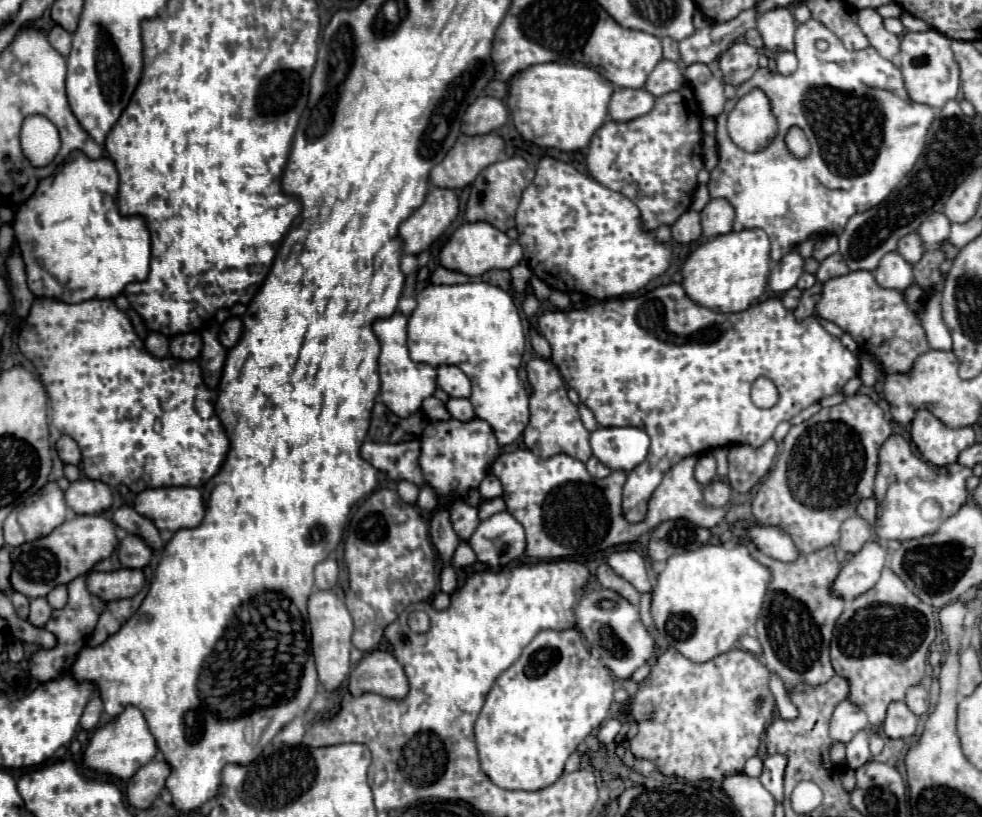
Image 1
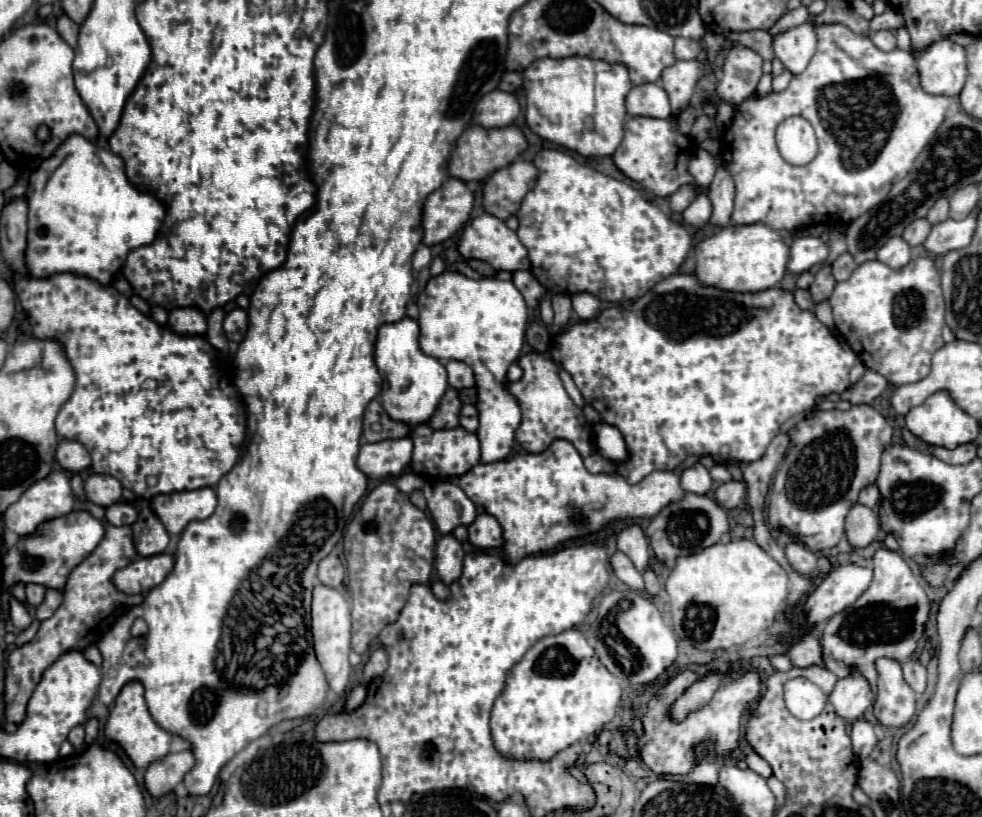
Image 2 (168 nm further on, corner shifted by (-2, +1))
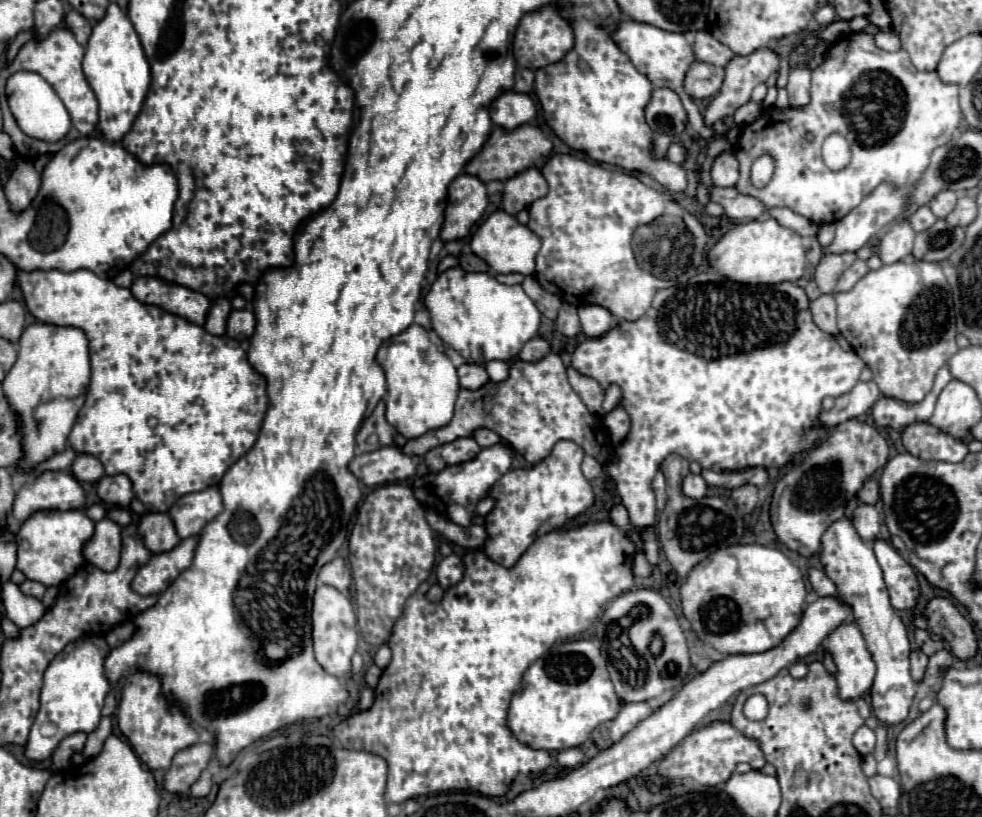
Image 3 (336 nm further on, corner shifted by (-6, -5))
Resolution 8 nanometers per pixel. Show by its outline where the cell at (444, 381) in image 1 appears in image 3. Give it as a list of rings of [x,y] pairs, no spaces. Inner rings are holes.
[[[461,364],[461,366],[457,368],[457,372],[459,372],[461,388],[477,390],[477,388],[481,388],[483,384],[489,382],[489,374],[487,374],[485,368],[479,366],[479,364]]]

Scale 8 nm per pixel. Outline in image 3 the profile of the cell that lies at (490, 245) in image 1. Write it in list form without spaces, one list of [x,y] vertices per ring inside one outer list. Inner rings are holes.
[[[505,210],[493,212],[483,224],[479,224],[479,228],[471,238],[471,250],[479,258],[483,258],[489,264],[489,268],[497,274],[509,274],[509,272],[519,272],[525,276],[533,274],[533,264],[539,248],[541,248],[539,236],[525,224],[521,224],[515,216],[507,214]]]

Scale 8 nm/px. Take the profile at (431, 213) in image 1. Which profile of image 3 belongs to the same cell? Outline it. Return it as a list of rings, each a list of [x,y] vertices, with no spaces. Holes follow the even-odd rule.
[[[461,174],[449,184],[449,208],[445,212],[445,224],[441,240],[465,238],[487,208],[487,188],[477,176]]]

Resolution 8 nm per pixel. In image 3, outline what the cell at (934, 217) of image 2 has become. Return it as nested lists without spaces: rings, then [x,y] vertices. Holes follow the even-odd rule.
[[[941,190],[931,202],[929,202],[929,208],[933,210],[933,214],[937,218],[945,218],[957,204],[957,194],[953,190]]]

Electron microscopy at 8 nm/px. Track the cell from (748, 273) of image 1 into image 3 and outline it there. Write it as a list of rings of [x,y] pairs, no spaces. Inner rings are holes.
[[[761,218],[761,220],[751,220],[751,222],[741,222],[733,226],[707,254],[709,264],[719,270],[723,276],[729,276],[731,280],[743,282],[743,284],[777,284],[777,282],[795,282],[805,274],[807,268],[807,258],[805,258],[805,246],[803,238],[793,232],[787,226],[781,226],[775,218]]]

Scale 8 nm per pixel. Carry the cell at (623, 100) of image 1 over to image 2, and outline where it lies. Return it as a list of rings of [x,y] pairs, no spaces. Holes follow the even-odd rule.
[[[641,84],[631,88],[631,92],[625,98],[625,108],[629,116],[649,116],[649,118],[671,116],[667,94],[659,84]]]

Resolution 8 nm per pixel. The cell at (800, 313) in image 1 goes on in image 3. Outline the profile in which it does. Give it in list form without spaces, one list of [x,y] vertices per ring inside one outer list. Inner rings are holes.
[[[855,252],[843,254],[823,254],[819,264],[815,266],[815,282],[823,294],[833,294],[839,276],[857,260]]]

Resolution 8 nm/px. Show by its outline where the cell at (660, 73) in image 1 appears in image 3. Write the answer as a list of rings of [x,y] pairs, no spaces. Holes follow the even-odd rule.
[[[695,62],[693,68],[689,68],[689,76],[685,76],[685,92],[695,98],[713,98],[721,84],[723,84],[723,68],[707,64],[707,62]]]

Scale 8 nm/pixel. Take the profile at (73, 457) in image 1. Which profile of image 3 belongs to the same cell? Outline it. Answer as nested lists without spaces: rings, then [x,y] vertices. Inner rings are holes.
[[[79,454],[71,466],[71,472],[79,482],[97,482],[105,474],[103,464],[91,454]]]

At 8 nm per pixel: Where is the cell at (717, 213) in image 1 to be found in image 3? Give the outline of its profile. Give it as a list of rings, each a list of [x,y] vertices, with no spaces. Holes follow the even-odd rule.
[[[725,150],[713,160],[711,178],[713,178],[715,186],[723,186],[723,188],[731,188],[731,186],[737,184],[737,180],[739,180],[739,162],[737,162],[733,150]]]

